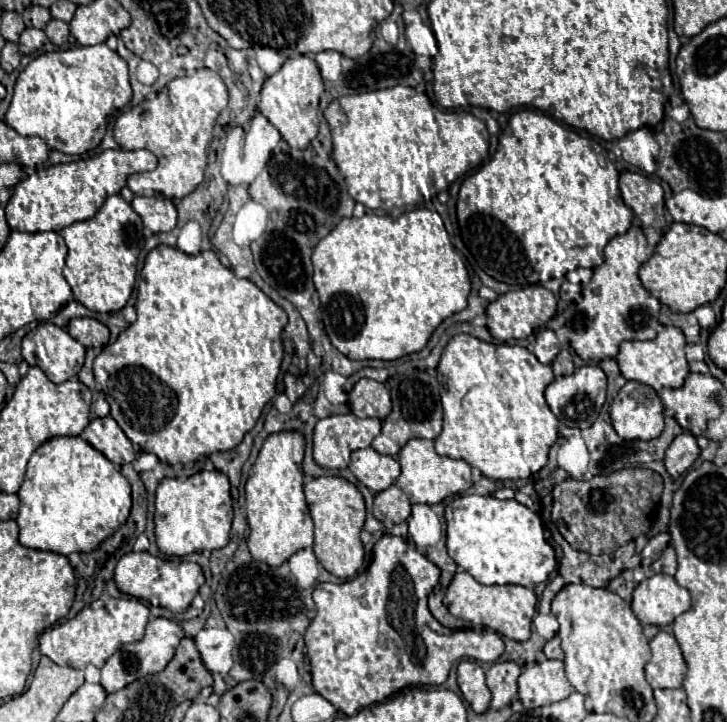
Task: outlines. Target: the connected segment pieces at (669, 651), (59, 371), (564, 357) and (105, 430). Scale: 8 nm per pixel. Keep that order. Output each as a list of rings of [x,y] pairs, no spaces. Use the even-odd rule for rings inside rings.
[[[659,632],[651,640],[651,652],[653,656],[645,666],[645,678],[651,688],[679,688],[683,684],[687,664],[677,640],[667,632]]]
[[[41,322],[35,330],[27,332],[27,336],[23,338],[21,354],[29,362],[29,366],[39,366],[51,382],[61,384],[65,380],[69,380],[71,376],[79,374],[83,360],[85,360],[85,346],[81,342],[77,342],[75,338],[71,338],[67,334],[67,330],[63,330],[51,322]]]
[[[563,348],[563,350],[557,354],[557,358],[551,362],[551,366],[553,366],[555,376],[571,374],[571,372],[573,372],[573,358],[571,358],[571,352]]]
[[[93,418],[89,426],[81,432],[81,438],[87,440],[93,448],[105,454],[113,464],[123,466],[135,460],[135,450],[129,438],[123,434],[119,424],[111,418]]]

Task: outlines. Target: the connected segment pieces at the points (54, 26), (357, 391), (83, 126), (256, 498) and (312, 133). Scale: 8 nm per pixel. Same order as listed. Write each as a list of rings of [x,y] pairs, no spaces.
[[[53,18],[53,20],[45,26],[45,34],[47,34],[47,38],[49,38],[55,46],[63,46],[63,44],[67,42],[67,38],[69,38],[69,24]]]
[[[361,378],[349,392],[349,408],[359,418],[383,420],[391,412],[389,390],[377,380]]]
[[[95,44],[95,46],[75,46],[75,48],[69,48],[69,50],[53,50],[53,52],[43,52],[39,54],[37,58],[33,58],[25,70],[19,74],[17,82],[15,82],[15,90],[13,90],[13,100],[11,100],[11,106],[5,114],[5,122],[15,128],[21,136],[39,136],[47,142],[49,148],[53,150],[59,150],[59,152],[65,152],[65,154],[85,154],[89,150],[95,150],[103,136],[105,136],[105,128],[107,128],[107,116],[121,110],[123,106],[127,106],[131,100],[131,84],[129,84],[129,70],[127,70],[127,62],[113,50],[107,48],[107,44]]]
[[[281,430],[271,434],[265,442],[263,448],[259,450],[259,456],[253,464],[253,474],[249,476],[245,484],[245,508],[247,508],[247,522],[249,522],[249,538],[247,546],[253,554],[253,558],[259,558],[261,562],[267,562],[269,566],[281,566],[287,562],[287,558],[293,552],[299,552],[307,546],[313,546],[313,520],[307,510],[307,502],[303,496],[303,448],[305,448],[305,438],[297,430]]]
[[[299,56],[289,58],[279,72],[269,76],[263,84],[261,98],[257,104],[257,110],[281,132],[281,138],[291,148],[307,148],[309,142],[317,136],[317,110],[319,110],[319,98],[323,94],[325,86],[317,68],[317,62],[311,56]]]

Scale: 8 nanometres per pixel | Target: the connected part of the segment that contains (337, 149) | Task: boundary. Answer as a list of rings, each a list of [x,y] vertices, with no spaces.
[[[397,85],[391,88],[359,92],[351,94],[351,96],[341,96],[341,98],[337,98],[337,100],[333,100],[333,102],[325,108],[323,114],[325,114],[327,124],[331,126],[331,136],[333,136],[333,160],[337,168],[339,168],[339,172],[343,174],[343,178],[345,178],[348,192],[357,202],[361,202],[363,206],[367,206],[367,208],[371,208],[371,210],[391,212],[393,208],[419,206],[419,204],[425,204],[425,202],[428,201],[429,204],[431,204],[431,200],[437,193],[447,190],[453,180],[465,176],[465,174],[471,172],[471,170],[477,170],[477,168],[483,164],[483,160],[487,158],[487,154],[489,154],[489,134],[487,134],[485,124],[483,124],[479,118],[475,118],[473,114],[466,111],[455,112],[435,107],[427,94],[419,94],[419,92],[415,92],[415,90],[409,86]]]

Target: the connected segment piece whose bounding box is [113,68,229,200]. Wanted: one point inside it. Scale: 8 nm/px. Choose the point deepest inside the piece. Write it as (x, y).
(177, 125)

